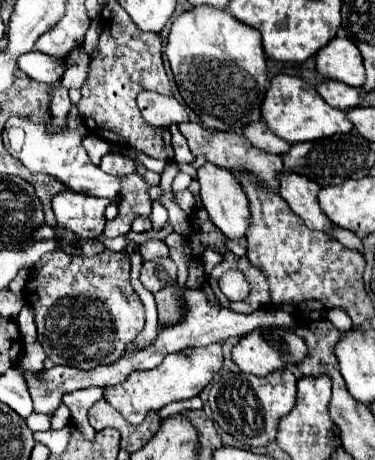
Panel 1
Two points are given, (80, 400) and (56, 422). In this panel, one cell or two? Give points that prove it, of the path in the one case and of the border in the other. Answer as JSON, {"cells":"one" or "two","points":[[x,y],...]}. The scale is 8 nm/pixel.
{"cells":"two","points":[[63,403],[69,408],[69,411],[71,412],[71,417],[73,419]]}

